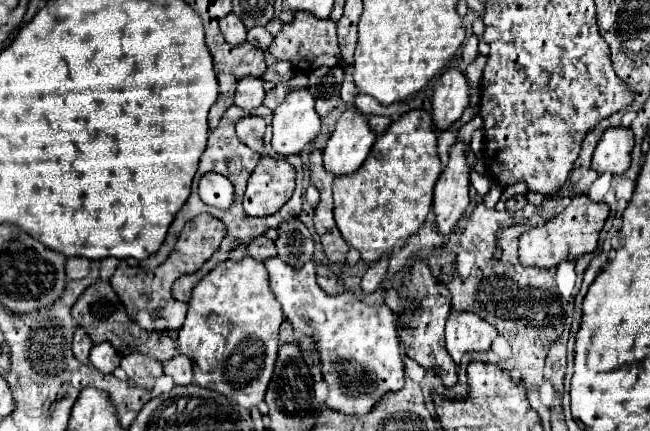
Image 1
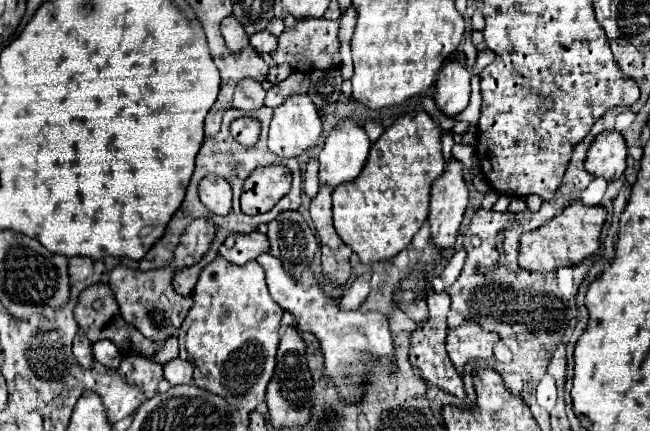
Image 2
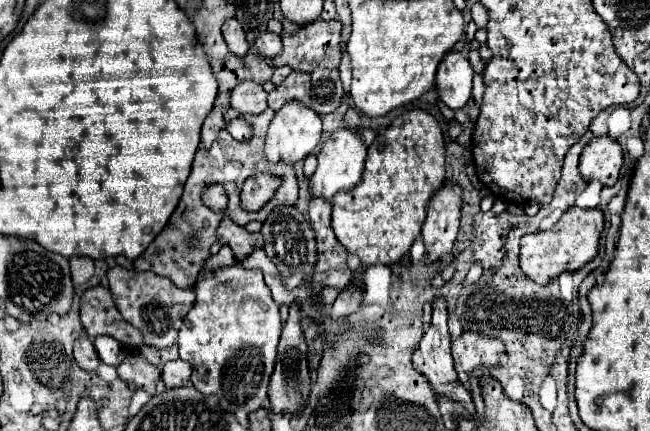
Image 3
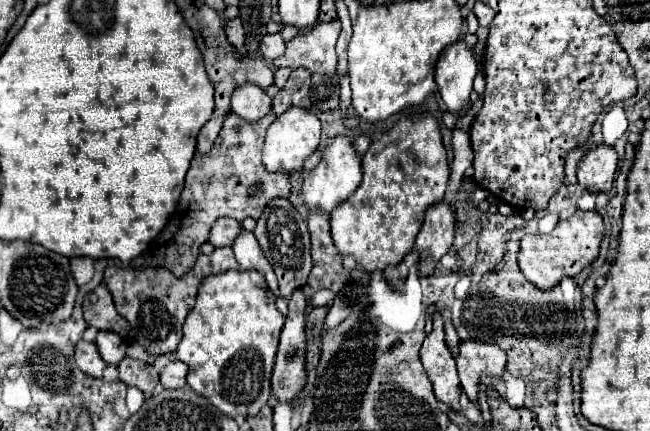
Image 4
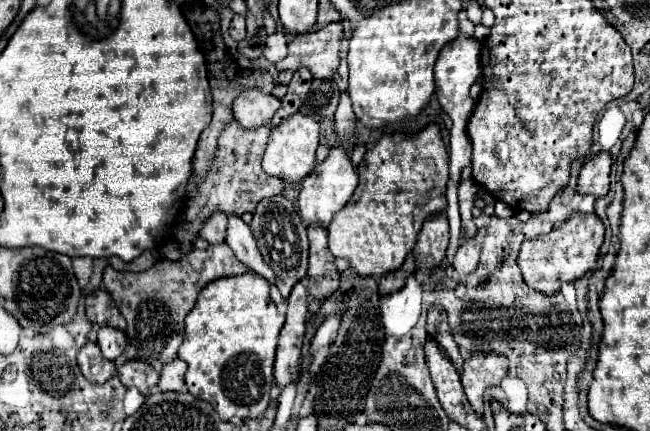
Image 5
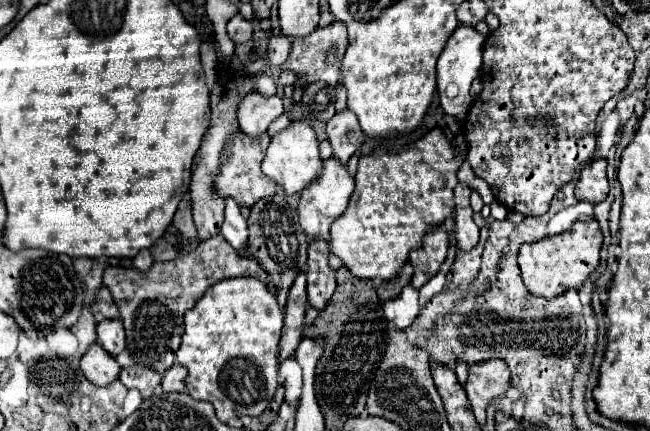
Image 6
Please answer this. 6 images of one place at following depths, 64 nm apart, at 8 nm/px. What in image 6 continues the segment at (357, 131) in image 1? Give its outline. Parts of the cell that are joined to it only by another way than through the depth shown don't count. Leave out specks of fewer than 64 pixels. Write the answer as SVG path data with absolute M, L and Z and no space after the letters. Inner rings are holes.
M328 158L324 162L324 176L320 176L320 180L316 180L316 184L312 184L312 186L304 188L304 192L300 192L298 214L300 214L300 226L302 226L308 242L318 240L318 238L324 242L330 242L330 224L344 214L352 192L354 192L354 178L348 174L346 164L338 164L332 158Z

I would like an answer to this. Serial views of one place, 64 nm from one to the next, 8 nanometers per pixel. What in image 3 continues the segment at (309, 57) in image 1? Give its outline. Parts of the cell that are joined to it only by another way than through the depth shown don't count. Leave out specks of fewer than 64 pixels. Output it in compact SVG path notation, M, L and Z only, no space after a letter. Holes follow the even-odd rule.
M316 20L300 28L292 36L282 36L284 50L274 56L274 66L290 66L292 70L312 72L316 68L340 66L340 30L338 20Z

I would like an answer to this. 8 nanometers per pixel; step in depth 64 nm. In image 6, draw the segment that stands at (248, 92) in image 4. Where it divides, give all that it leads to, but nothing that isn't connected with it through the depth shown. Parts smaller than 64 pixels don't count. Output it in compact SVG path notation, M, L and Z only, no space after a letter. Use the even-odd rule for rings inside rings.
M258 92L248 94L238 106L240 128L246 136L262 136L268 132L268 126L284 114L284 104L280 96L264 98Z

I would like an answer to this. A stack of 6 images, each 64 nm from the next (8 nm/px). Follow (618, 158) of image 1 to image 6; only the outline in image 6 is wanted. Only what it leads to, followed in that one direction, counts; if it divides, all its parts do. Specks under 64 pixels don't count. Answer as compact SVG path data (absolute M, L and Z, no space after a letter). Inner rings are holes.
M594 160L594 162L590 162L582 168L574 194L576 194L578 200L586 200L586 202L592 202L592 204L606 200L606 196L608 196L606 160Z

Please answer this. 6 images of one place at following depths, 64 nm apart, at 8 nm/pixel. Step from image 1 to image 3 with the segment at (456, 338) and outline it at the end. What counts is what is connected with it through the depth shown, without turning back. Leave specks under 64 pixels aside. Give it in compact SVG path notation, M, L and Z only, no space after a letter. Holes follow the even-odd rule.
M464 332L460 338L452 340L454 366L462 386L470 390L470 374L480 366L498 366L502 350L504 346L500 340L476 332Z

